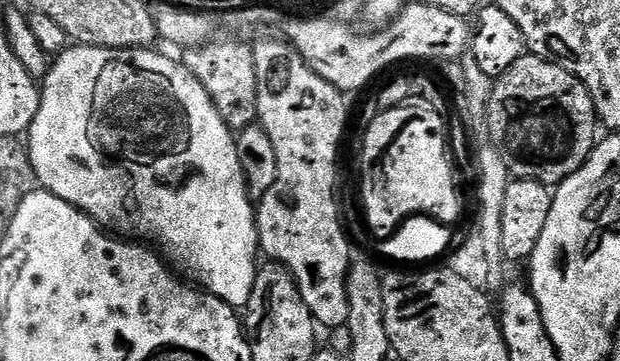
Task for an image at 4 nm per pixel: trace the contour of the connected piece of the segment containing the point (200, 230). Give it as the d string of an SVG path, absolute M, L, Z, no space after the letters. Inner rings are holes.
M70 45L51 62L50 70L47 71L45 79L41 80L40 90L42 92L40 109L28 132L28 146L30 160L41 190L56 193L60 201L68 201L68 205L83 211L88 218L94 220L107 232L123 240L137 241L139 244L157 249L161 258L183 280L194 285L201 284L209 294L216 296L232 308L245 308L247 301L252 297L260 263L256 207L246 188L246 178L244 169L240 165L235 132L231 131L229 125L220 117L216 105L212 105L212 97L208 97L204 85L196 81L196 77L187 69L185 62L178 60L177 63L176 60L161 55L158 49L130 47L127 51L121 51Z

